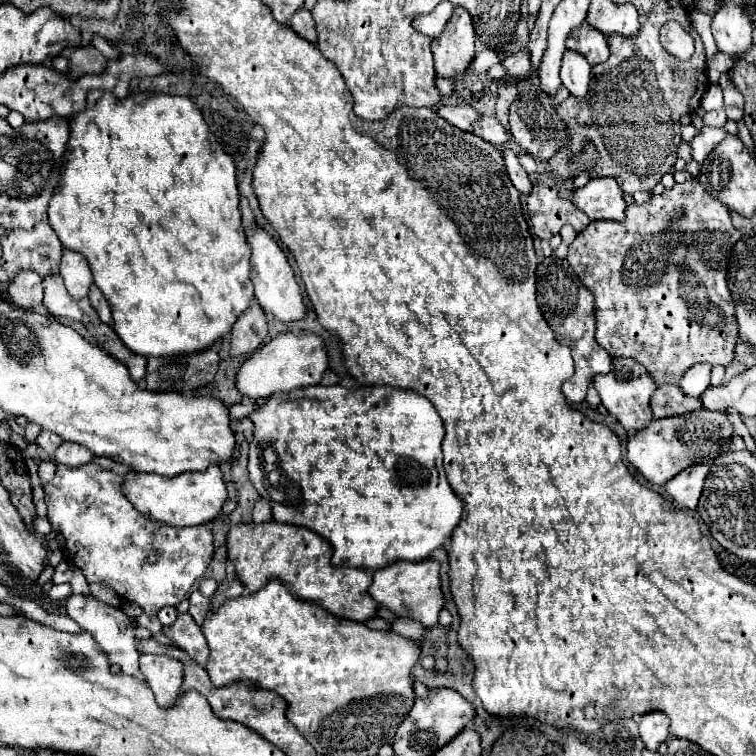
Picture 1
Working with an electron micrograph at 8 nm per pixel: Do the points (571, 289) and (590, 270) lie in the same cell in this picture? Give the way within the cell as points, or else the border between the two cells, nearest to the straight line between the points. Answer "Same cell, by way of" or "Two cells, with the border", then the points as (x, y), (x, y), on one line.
Two cells, with the border (567, 258), (573, 271), (581, 278), (581, 283), (587, 289), (590, 289), (594, 295), (596, 315), (595, 339), (612, 358)

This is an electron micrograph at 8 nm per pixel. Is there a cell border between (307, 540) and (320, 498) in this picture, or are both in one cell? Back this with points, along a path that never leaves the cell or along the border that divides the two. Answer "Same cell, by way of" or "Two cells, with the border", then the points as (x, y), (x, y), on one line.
Two cells, with the border (284, 523), (311, 528), (311, 531), (315, 531), (315, 533), (321, 535), (323, 539), (326, 539), (330, 543), (333, 552)

